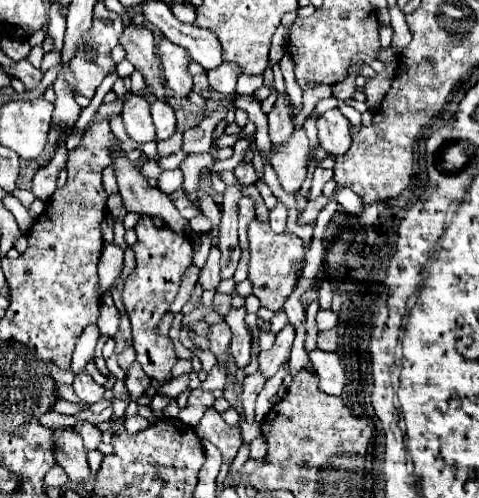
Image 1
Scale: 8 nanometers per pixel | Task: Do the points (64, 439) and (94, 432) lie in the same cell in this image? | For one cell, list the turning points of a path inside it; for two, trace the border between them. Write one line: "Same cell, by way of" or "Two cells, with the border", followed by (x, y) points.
Two cells, with the border (73, 428), (79, 434), (81, 434), (83, 444), (85, 445), (85, 448), (88, 451)

